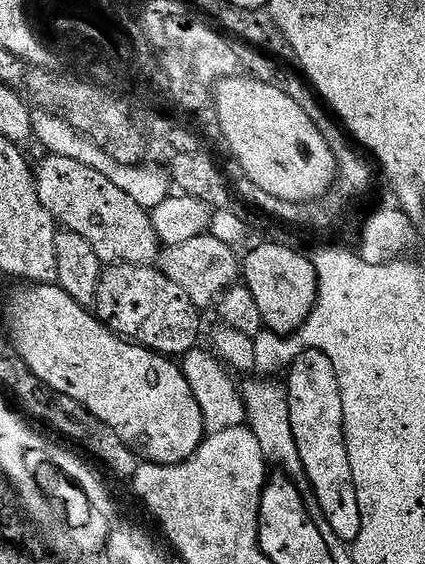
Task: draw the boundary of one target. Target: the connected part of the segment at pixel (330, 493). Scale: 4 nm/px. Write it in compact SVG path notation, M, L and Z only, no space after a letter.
M304 348L292 358L287 370L291 431L299 447L301 467L309 476L311 491L322 511L339 511L341 503L359 503L359 499L343 501L343 497L357 497L351 475L351 463L345 446L343 399L335 367L327 355L318 349Z

